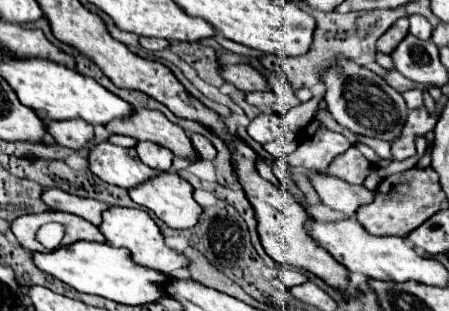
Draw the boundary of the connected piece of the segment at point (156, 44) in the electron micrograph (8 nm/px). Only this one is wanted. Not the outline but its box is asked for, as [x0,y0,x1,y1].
[140,37,170,51]

